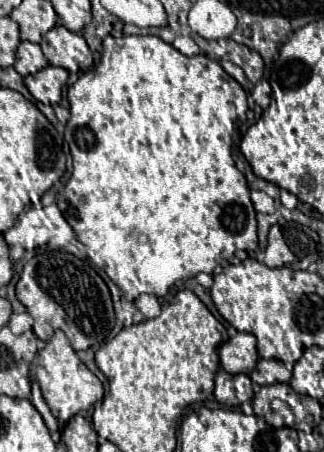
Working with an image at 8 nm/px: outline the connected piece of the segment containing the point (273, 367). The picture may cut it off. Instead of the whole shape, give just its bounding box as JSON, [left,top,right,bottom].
[250,360,292,386]

